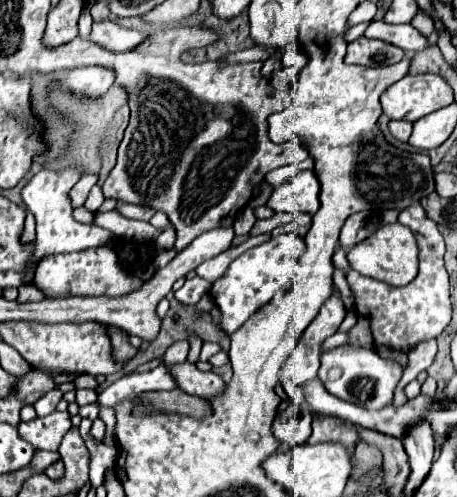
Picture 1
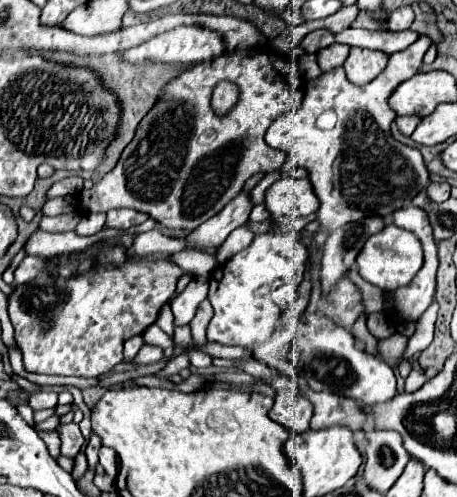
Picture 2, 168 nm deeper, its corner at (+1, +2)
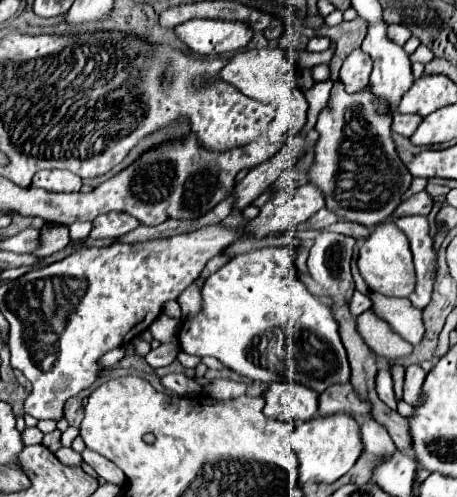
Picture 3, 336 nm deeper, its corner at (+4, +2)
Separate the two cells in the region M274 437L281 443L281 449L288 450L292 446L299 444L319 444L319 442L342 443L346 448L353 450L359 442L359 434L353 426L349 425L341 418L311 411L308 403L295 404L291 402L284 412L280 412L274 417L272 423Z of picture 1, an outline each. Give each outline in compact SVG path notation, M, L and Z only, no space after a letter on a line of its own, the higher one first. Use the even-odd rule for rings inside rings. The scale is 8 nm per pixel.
M291 402L284 412L274 417L272 432L281 443L281 449L288 450L292 446L307 443L312 428L311 408L308 403Z
M311 411L311 436L307 444L319 444L319 442L342 443L346 448L353 450L359 442L359 434L353 426L341 418Z

